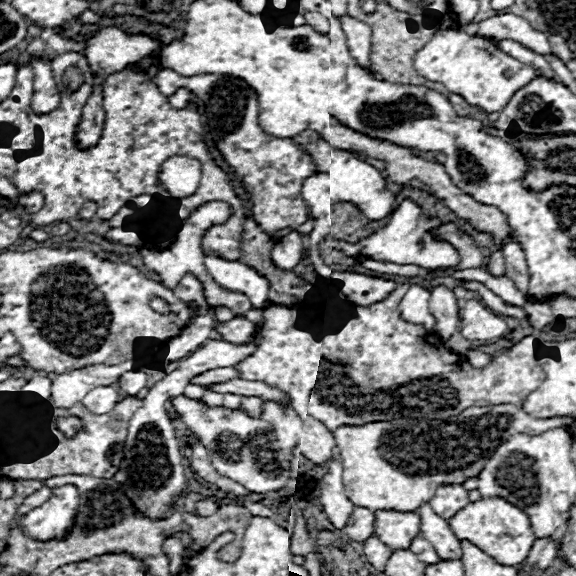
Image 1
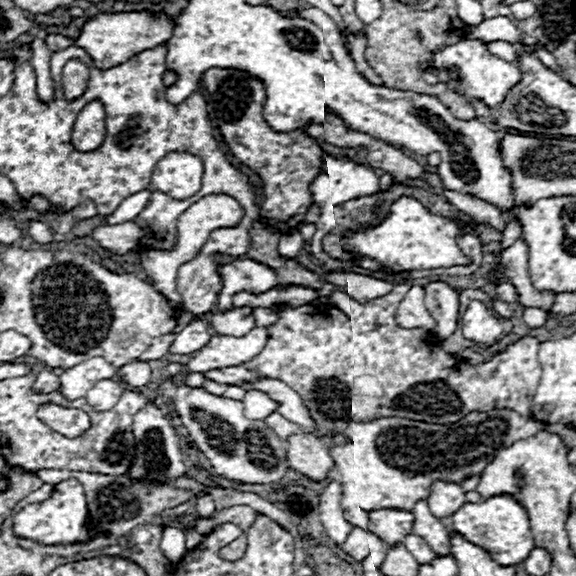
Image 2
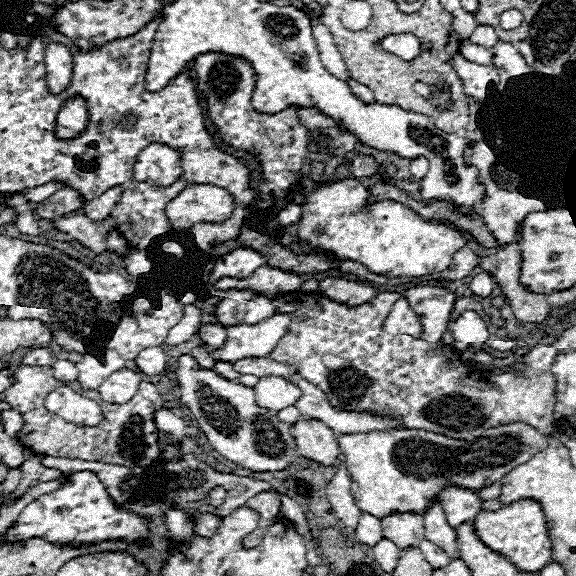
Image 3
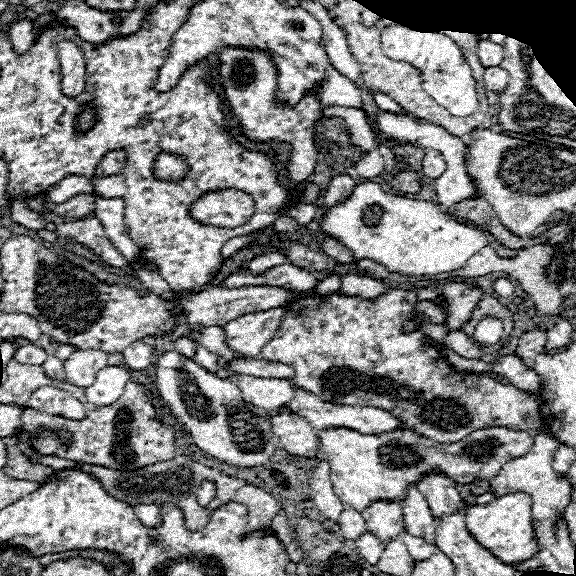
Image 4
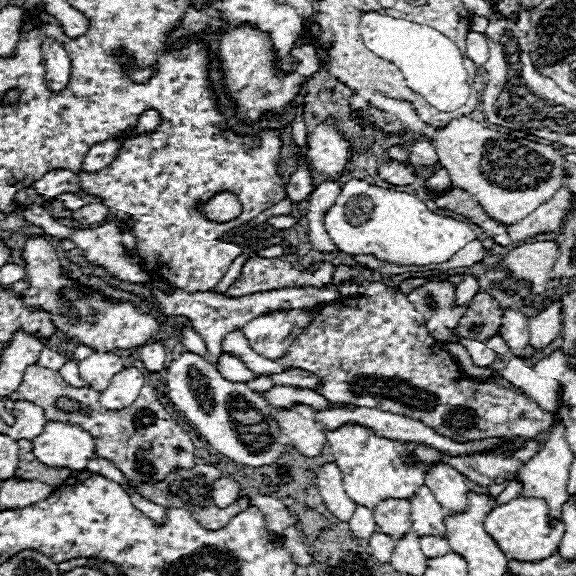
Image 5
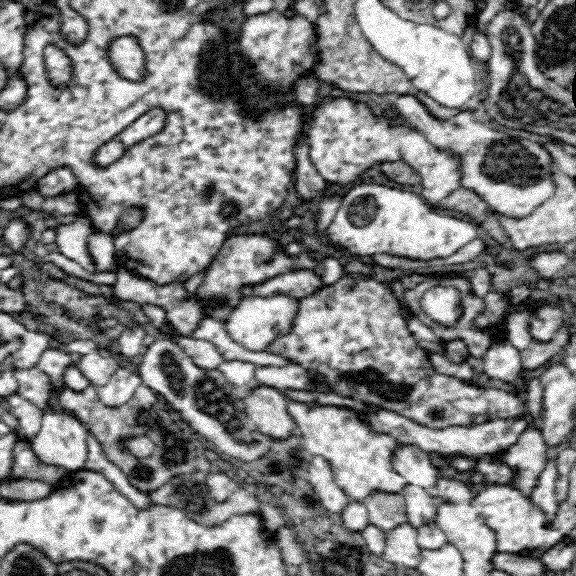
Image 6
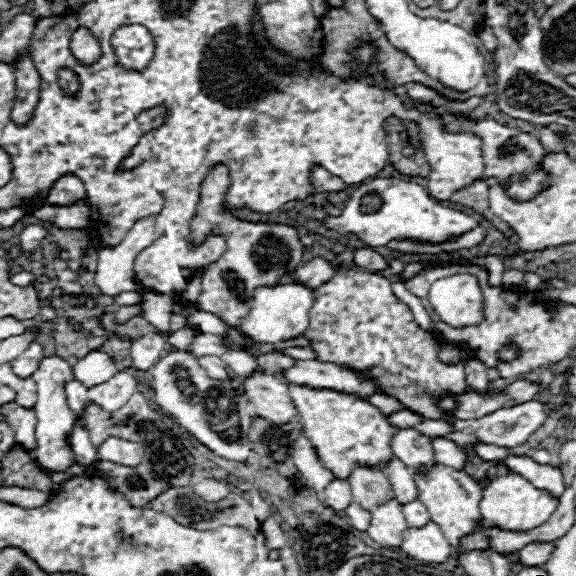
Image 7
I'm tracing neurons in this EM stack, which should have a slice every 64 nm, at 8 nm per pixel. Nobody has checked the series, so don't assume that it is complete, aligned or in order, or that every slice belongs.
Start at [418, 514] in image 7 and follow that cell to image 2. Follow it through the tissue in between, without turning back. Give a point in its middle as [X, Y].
[420, 550]

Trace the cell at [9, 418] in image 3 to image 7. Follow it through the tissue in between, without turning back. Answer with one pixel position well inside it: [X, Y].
[23, 421]

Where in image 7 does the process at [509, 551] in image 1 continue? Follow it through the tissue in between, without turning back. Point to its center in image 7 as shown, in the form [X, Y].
[511, 503]

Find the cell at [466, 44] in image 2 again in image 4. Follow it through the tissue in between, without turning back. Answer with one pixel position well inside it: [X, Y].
[496, 80]

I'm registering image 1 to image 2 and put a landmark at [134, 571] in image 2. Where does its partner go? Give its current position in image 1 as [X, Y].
[132, 574]

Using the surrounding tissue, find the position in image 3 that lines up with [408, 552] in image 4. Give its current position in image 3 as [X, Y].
[423, 553]

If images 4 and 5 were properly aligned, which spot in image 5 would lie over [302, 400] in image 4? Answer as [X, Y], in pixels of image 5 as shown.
[316, 405]

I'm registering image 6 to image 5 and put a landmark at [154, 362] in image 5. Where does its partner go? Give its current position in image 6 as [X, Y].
[129, 353]

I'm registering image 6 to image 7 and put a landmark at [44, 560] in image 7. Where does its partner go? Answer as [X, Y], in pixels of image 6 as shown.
[52, 553]

